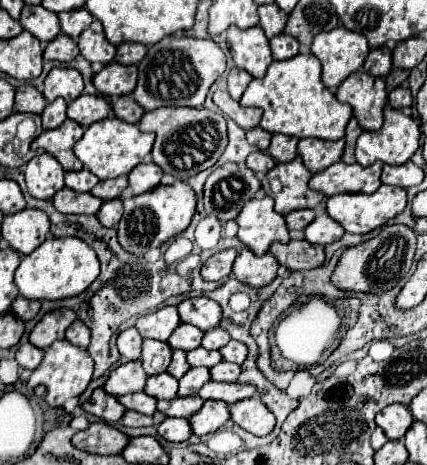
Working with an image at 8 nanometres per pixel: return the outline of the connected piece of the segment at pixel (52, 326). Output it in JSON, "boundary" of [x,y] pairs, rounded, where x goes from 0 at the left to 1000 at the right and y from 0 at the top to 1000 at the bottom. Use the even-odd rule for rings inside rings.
{"boundary":[[[162,662],[119,667],[82,697],[82,705],[68,718],[68,735],[91,748],[110,748],[129,731],[152,727],[152,710],[176,688],[180,688],[180,675],[171,675],[171,667],[162,667]]]}

